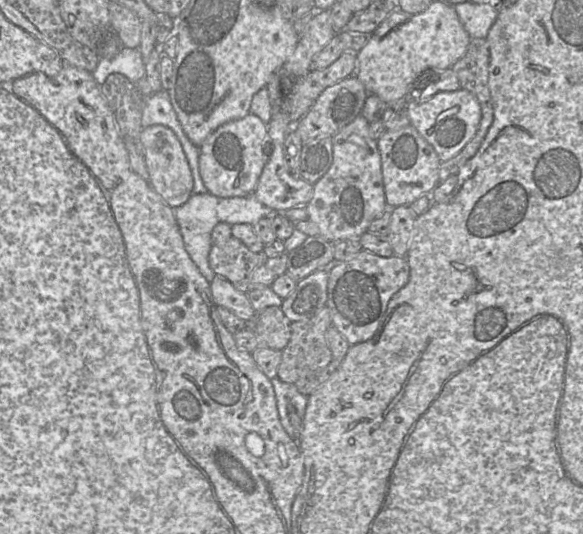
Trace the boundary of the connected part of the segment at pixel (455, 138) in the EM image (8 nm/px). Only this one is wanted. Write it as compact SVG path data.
M468 90L442 92L429 99L408 100L410 125L434 148L441 162L455 157L476 134L482 116L477 98Z

